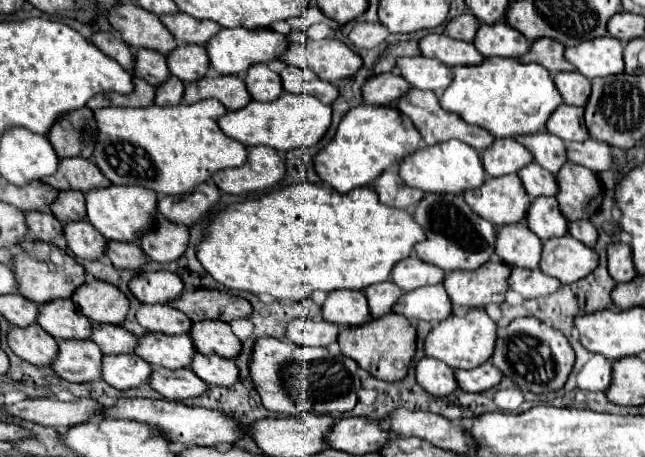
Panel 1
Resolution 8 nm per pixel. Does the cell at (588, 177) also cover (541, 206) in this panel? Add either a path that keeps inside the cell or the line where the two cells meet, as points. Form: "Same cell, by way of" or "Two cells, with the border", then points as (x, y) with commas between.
Two cells, with the border (555, 197), (556, 201), (558, 202), (560, 211), (562, 212), (562, 215), (564, 215), (564, 217), (569, 222)

